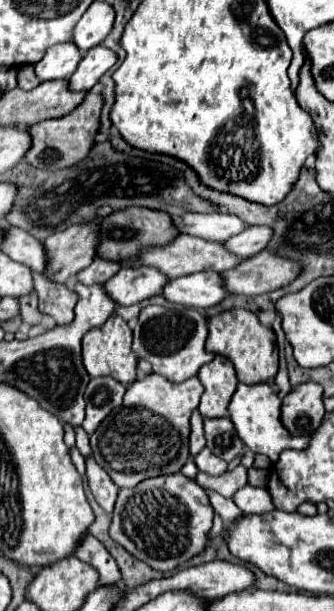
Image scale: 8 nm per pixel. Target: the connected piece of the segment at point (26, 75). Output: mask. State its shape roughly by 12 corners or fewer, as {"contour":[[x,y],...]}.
{"contour":[[33,65],[17,67],[17,83],[23,91],[35,89],[41,81]]}

